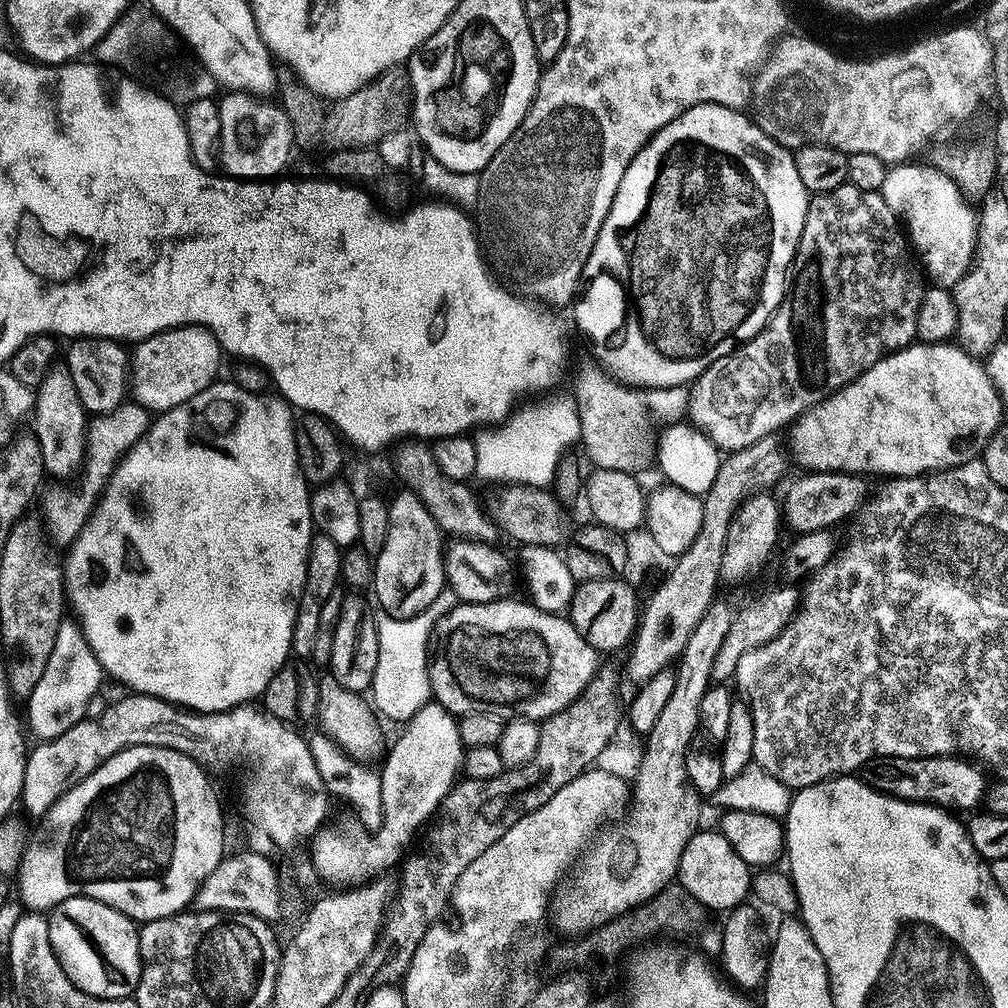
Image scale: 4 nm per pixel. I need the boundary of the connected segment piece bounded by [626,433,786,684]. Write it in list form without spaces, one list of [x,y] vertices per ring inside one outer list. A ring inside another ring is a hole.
[[[772,433],[758,442],[752,443],[750,447],[740,451],[729,453],[720,463],[718,474],[715,475],[714,482],[710,490],[702,498],[703,520],[700,532],[690,547],[683,554],[675,559],[675,564],[670,578],[666,579],[651,596],[648,604],[643,607],[641,618],[638,622],[636,635],[630,644],[628,666],[626,672],[634,684],[641,684],[656,676],[664,668],[669,667],[684,652],[686,642],[689,641],[690,634],[697,628],[698,622],[705,616],[706,610],[714,602],[716,586],[721,579],[721,560],[724,553],[724,546],[728,536],[728,530],[737,508],[750,495],[762,486],[770,486],[776,483],[786,470],[786,462],[779,450],[779,435]]]

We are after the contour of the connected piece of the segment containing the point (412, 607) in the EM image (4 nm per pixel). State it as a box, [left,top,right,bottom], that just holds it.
[372,490,446,620]

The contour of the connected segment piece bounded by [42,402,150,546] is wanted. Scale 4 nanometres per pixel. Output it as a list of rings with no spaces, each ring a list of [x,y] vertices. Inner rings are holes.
[[[125,402],[112,412],[108,412],[105,416],[92,416],[88,422],[88,454],[84,467],[82,469],[82,477],[84,481],[80,484],[78,492],[66,492],[65,487],[52,488],[44,496],[44,512],[43,519],[46,521],[46,527],[49,533],[60,535],[59,543],[64,546],[71,546],[76,541],[76,535],[84,529],[86,522],[92,517],[92,509],[96,507],[96,501],[100,499],[105,488],[108,487],[108,481],[111,480],[113,472],[120,464],[121,460],[128,455],[128,452],[148,433],[150,425],[150,412],[143,404],[135,402]]]

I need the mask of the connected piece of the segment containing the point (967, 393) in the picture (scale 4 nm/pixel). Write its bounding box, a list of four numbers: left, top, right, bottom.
[792,342,1002,478]

